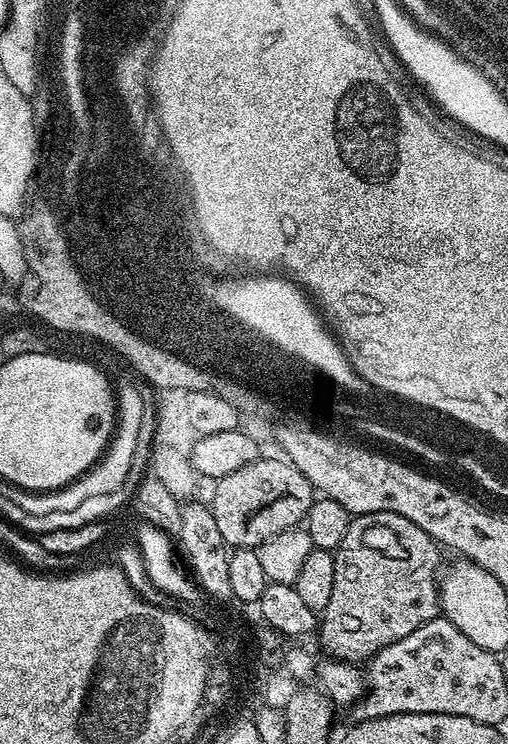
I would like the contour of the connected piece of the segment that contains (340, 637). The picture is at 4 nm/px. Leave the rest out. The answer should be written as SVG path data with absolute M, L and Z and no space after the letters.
M393 511L352 518L345 537L334 552L334 591L330 593L330 606L326 606L318 624L320 644L327 655L341 662L371 661L386 646L414 634L418 626L437 619L440 607L441 545L422 526L418 526Z

